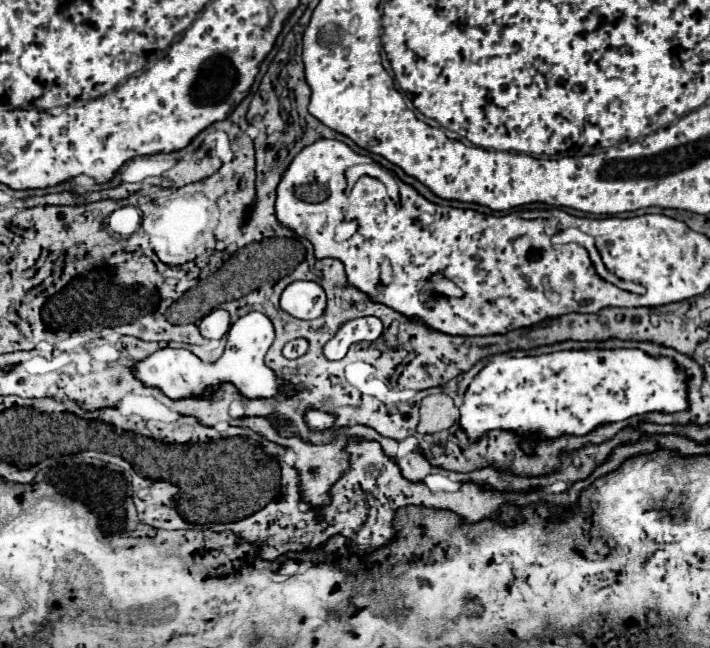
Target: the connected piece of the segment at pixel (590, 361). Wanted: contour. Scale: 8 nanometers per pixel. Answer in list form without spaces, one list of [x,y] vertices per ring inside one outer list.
[[[570,350],[546,356],[496,358],[480,370],[466,390],[460,408],[460,426],[470,440],[480,438],[492,428],[514,430],[518,434],[540,434],[556,438],[560,434],[588,434],[598,424],[626,420],[652,410],[678,412],[686,410],[686,374],[670,358],[652,358],[642,350]]]

